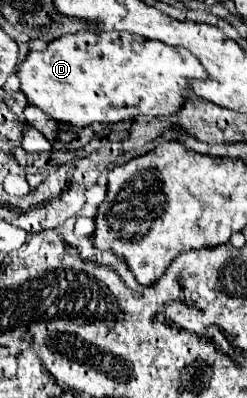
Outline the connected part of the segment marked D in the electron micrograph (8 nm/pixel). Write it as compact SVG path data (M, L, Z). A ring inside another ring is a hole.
M80 30L50 42L46 50L30 52L18 66L16 76L20 78L20 88L30 104L42 108L58 122L90 126L94 122L114 124L122 120L134 120L138 116L174 116L188 98L186 92L190 90L190 80L206 80L208 72L200 60L182 46L168 46L164 42L146 40L130 32Z

